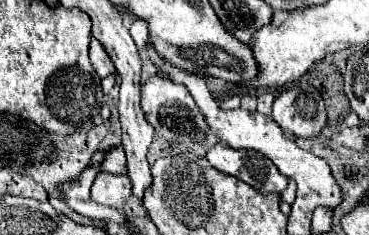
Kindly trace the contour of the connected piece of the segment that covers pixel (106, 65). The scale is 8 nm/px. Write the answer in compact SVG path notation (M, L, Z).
M91 37L90 40L89 57L100 77L106 77L106 75L114 73L114 63L110 63L110 55L106 55L106 49L94 37Z

